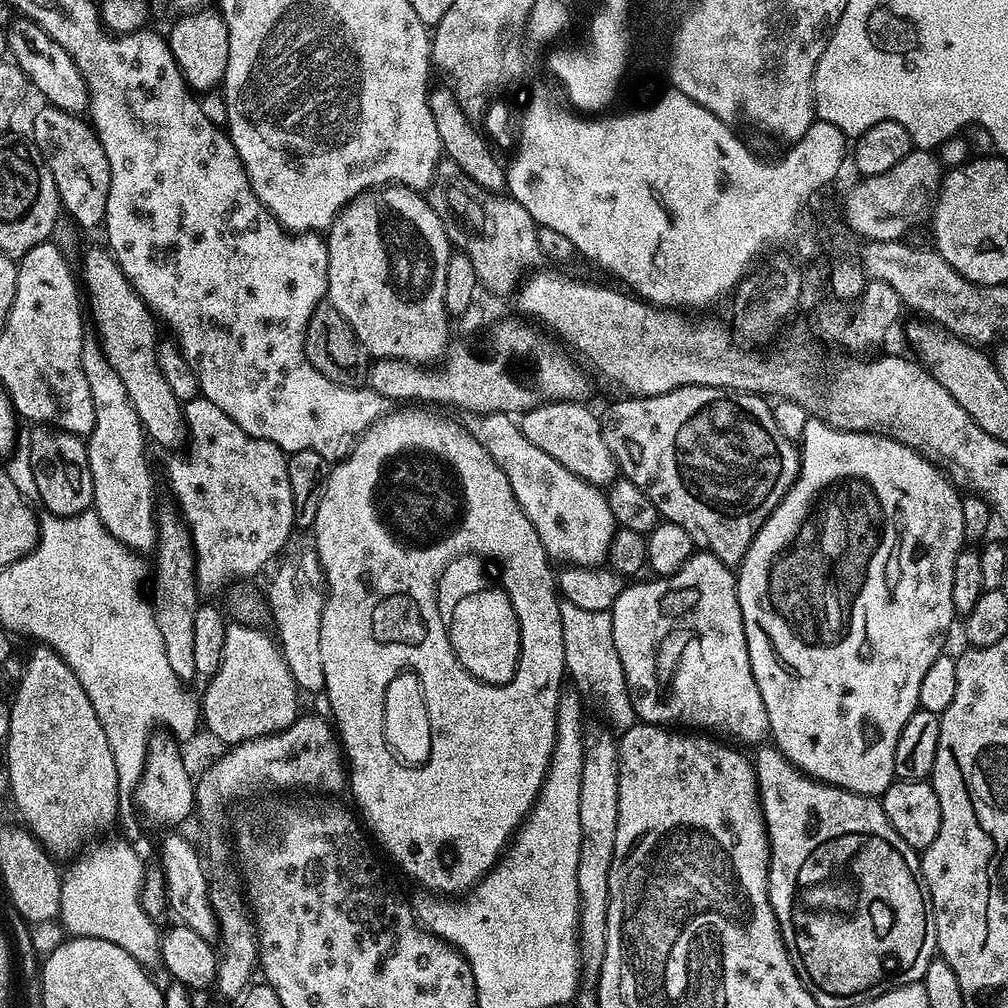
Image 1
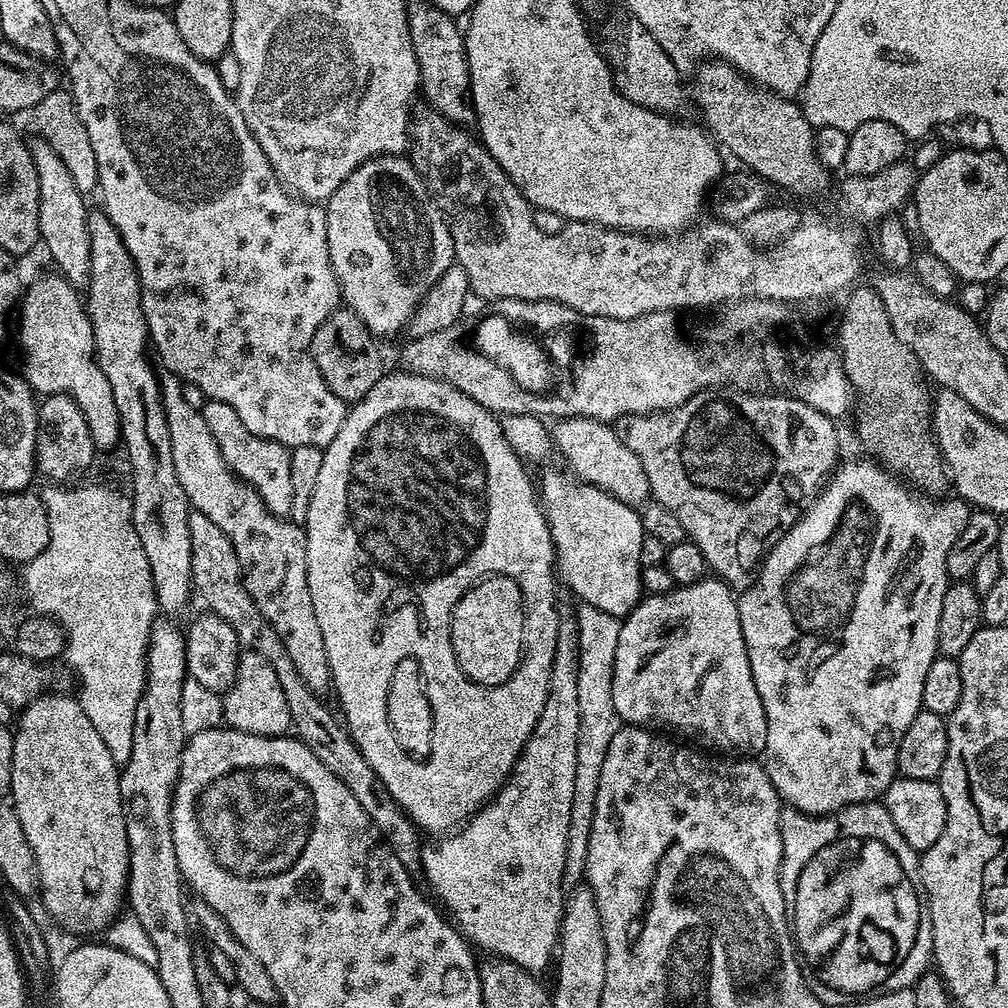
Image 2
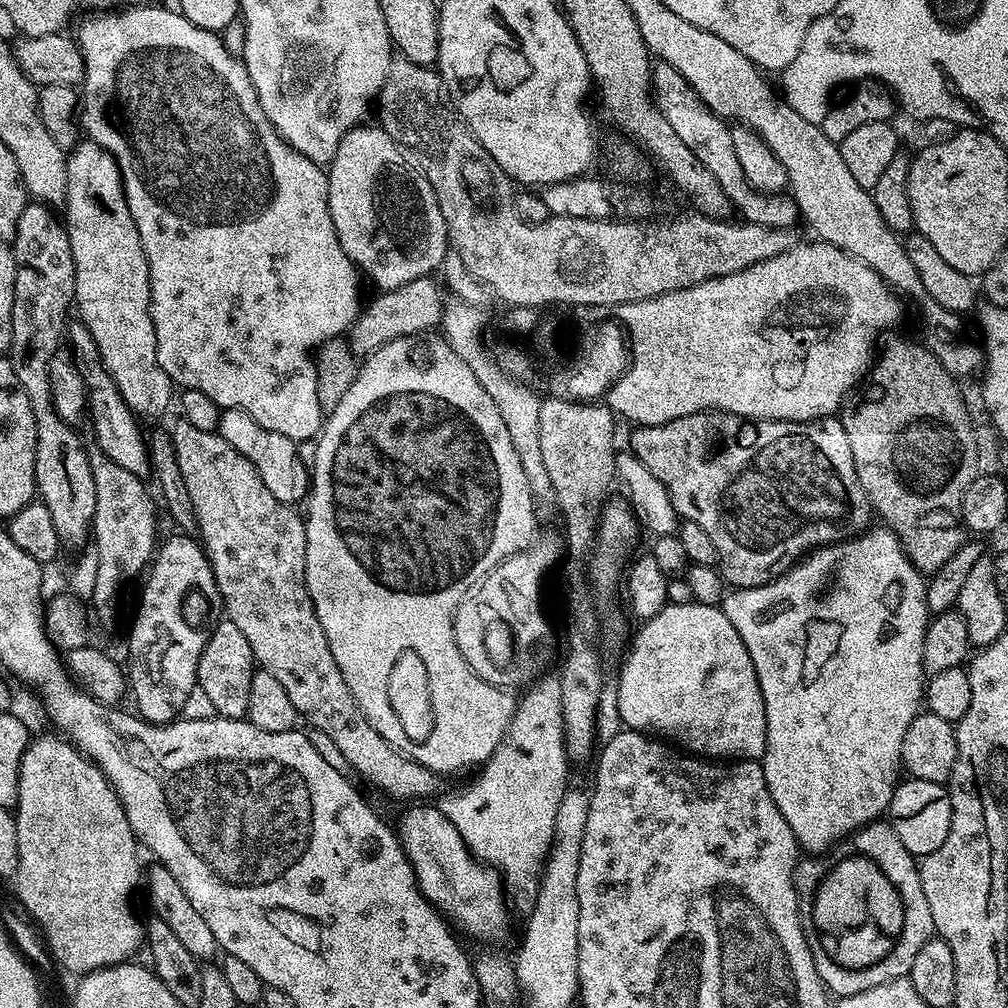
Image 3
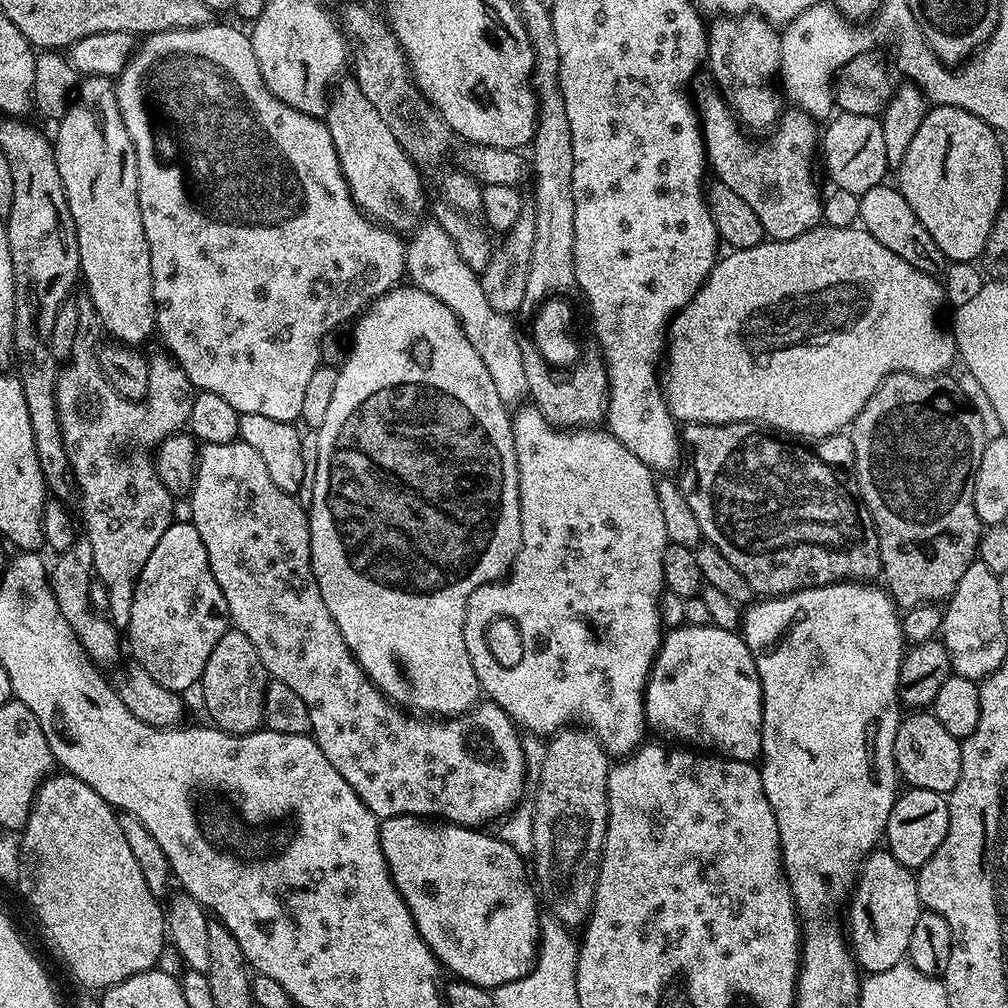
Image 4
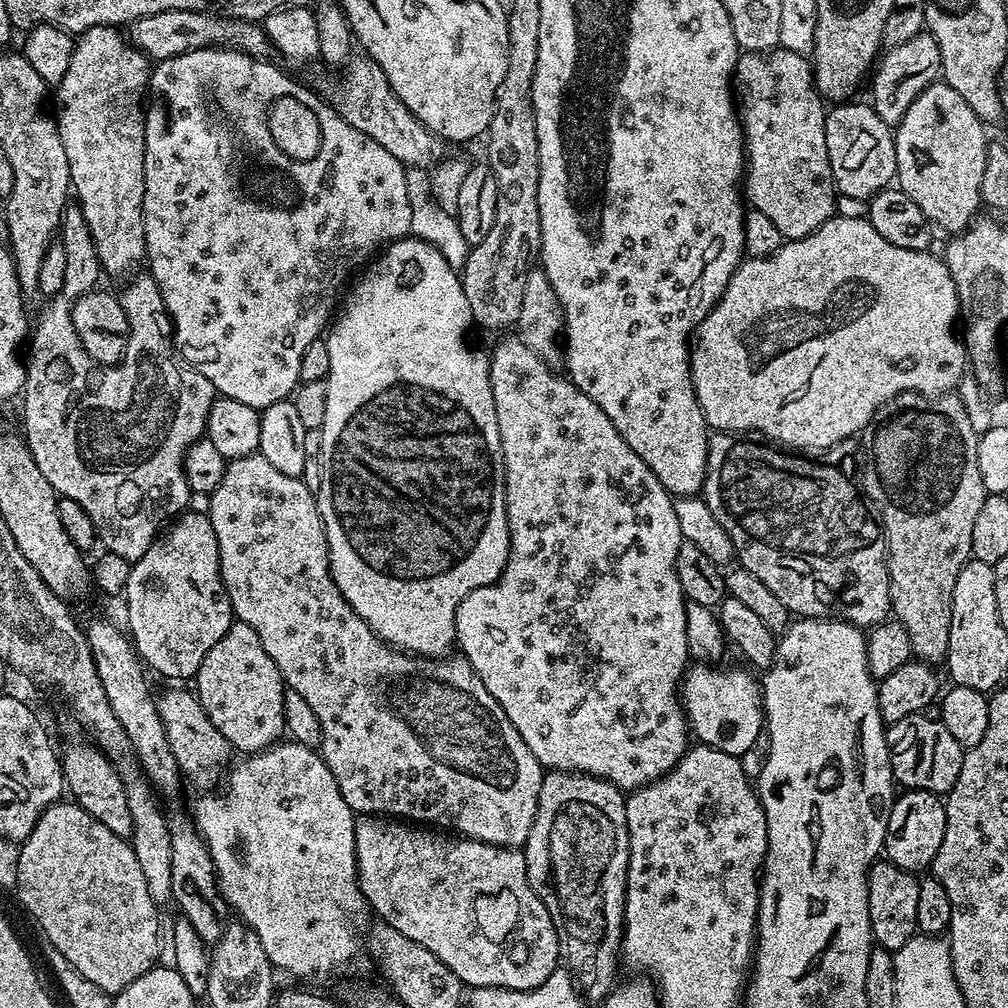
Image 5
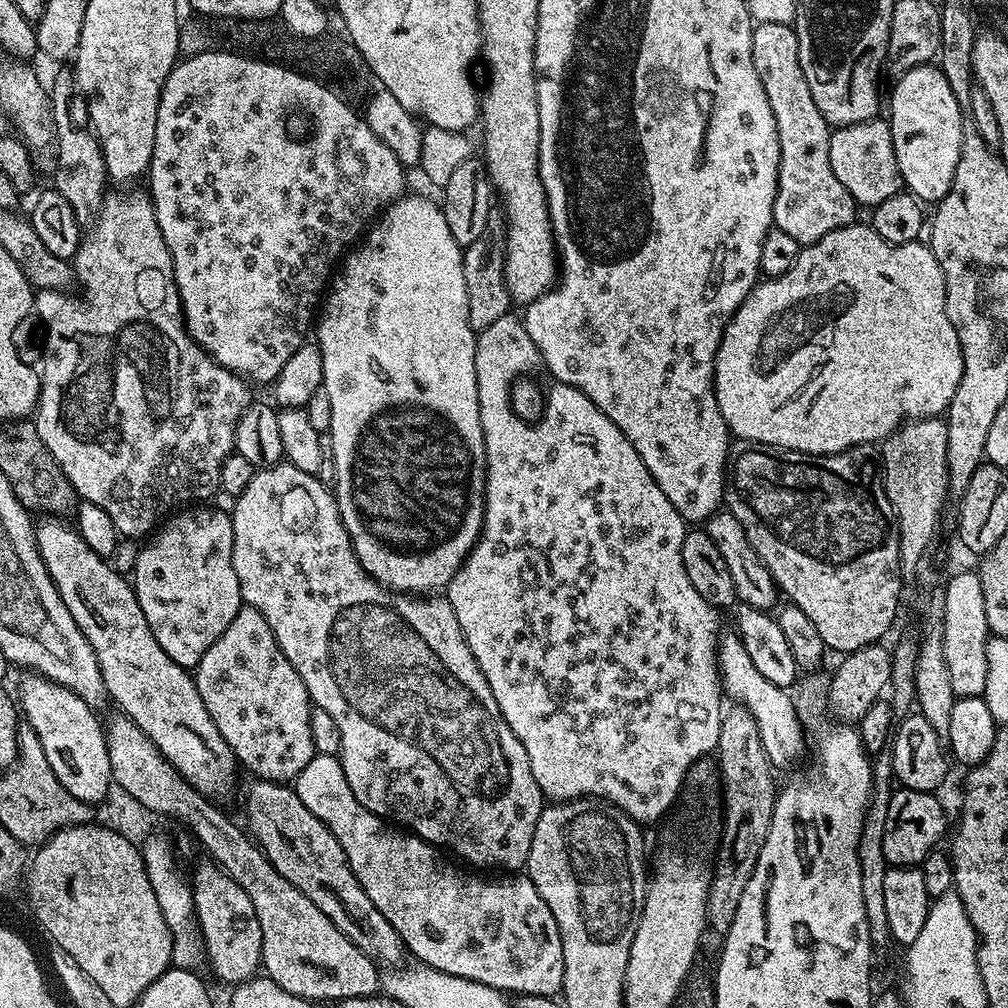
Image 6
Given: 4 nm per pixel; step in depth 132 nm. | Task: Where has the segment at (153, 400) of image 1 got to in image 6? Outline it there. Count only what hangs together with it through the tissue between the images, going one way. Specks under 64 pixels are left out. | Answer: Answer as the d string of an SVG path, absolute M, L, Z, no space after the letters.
M281 462L272 468L255 471L250 486L240 496L235 497L233 504L236 505L230 508L234 526L232 565L234 574L238 574L241 601L247 607L258 610L258 614L262 614L266 622L270 622L270 630L274 630L274 638L282 654L286 654L290 666L294 666L294 670L306 686L308 699L315 707L326 710L330 718L334 718L340 735L338 759L346 774L346 782L350 782L350 790L354 790L354 798L358 798L358 802L362 802L366 810L403 826L411 835L421 836L423 840L436 845L437 848L447 850L453 857L465 856L469 860L467 861L469 865L477 864L477 866L472 865L477 869L523 869L528 862L530 842L534 838L534 826L546 807L546 797L530 770L530 758L526 758L526 746L518 742L514 730L510 730L506 718L502 718L502 710L498 710L498 702L494 702L494 694L490 694L490 682L486 682L462 634L462 626L458 626L458 618L454 618L454 610L450 602L440 594L432 594L427 598L401 594L377 582L358 562L356 551L350 542L350 534L342 522L336 497L330 491L329 485L311 472L298 470L298 466Z

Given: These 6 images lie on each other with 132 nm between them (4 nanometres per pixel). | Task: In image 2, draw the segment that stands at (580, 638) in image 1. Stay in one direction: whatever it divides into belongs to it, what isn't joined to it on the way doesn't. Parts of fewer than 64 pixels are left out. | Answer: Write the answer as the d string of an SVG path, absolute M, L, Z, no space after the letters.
M589 604L577 607L579 628L578 670L578 754L574 762L574 803L570 805L570 830L566 834L566 862L564 886L571 890L584 880L586 854L590 850L590 826L594 826L594 802L598 802L598 777L602 775L602 762L606 750L614 742L614 734L622 727L618 710L614 710L613 670L614 657L621 634L621 619Z

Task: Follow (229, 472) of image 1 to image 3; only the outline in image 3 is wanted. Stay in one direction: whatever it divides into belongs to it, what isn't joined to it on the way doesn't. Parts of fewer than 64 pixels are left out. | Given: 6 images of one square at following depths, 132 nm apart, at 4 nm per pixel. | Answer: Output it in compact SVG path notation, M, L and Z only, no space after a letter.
M233 408L221 411L218 434L226 442L230 442L230 446L234 446L234 450L238 450L242 458L250 458L262 482L266 482L266 490L270 490L270 494L274 494L278 502L296 506L300 499L301 503L309 495L310 468L302 462L302 458L298 458L297 441L285 438L283 434L274 434L274 430L266 430L266 426L258 426L258 422L250 418L250 414Z

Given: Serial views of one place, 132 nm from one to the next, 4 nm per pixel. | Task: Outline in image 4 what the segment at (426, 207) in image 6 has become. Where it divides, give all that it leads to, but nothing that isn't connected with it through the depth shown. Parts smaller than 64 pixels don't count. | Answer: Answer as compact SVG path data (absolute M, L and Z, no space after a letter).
M397 286L391 288L389 292L368 305L366 311L355 321L356 329L350 332L350 347L348 356L338 369L338 383L334 386L334 398L330 398L330 407L326 410L326 418L322 421L322 426L318 429L318 466L316 471L311 473L310 488L312 484L312 508L307 509L308 529L310 530L310 550L312 551L312 573L318 582L318 590L322 594L322 602L326 602L326 610L330 610L330 618L338 626L346 646L355 656L360 669L366 673L369 680L380 689L381 692L391 693L391 688L396 684L396 675L400 668L396 665L396 660L405 660L404 668L408 671L408 680L412 683L412 700L420 708L425 708L425 713L435 714L440 718L451 718L461 715L473 707L481 699L482 693L478 674L474 674L474 662L470 662L470 654L466 650L466 638L464 637L464 615L466 606L470 602L470 594L474 594L476 588L483 584L495 584L501 578L507 577L512 563L516 560L516 555L522 542L522 522L520 521L520 495L518 494L518 462L516 461L516 451L514 450L514 434L512 433L512 416L506 409L505 404L498 398L498 392L494 390L494 382L490 379L490 370L482 362L478 350L470 346L470 342L464 336L460 323L456 321L456 316L438 298L434 298L426 290L415 286Z

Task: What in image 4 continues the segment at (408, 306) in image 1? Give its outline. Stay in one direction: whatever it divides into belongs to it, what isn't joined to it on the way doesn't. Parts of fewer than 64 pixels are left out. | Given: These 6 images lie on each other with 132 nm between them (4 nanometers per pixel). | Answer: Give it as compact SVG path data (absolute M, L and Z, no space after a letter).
M354 78L347 79L341 79L331 93L326 123L352 201L369 220L397 234L411 234L425 219L421 169L413 164L402 146L398 146L398 138L390 134L390 126L382 122L378 110L374 110L366 94L362 94L358 82Z

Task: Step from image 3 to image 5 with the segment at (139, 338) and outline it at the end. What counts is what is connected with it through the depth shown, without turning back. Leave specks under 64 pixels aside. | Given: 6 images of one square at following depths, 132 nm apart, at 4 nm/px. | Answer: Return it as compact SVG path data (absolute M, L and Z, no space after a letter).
M103 24L102 26L94 26L90 30L79 33L78 39L75 41L72 49L72 57L70 58L70 70L66 70L66 78L62 78L62 82L55 85L54 88L54 115L56 118L56 129L58 130L58 138L62 138L62 147L66 149L66 162L70 166L70 178L72 179L71 191L74 193L75 199L78 201L82 214L86 218L86 226L90 226L90 234L96 243L98 250L98 258L100 259L100 267L105 273L108 272L112 276L124 276L135 273L136 267L141 266L145 259L144 251L144 118L145 113L142 111L142 105L146 100L146 93L150 88L150 61L139 48L129 46L120 37L121 29L116 26Z

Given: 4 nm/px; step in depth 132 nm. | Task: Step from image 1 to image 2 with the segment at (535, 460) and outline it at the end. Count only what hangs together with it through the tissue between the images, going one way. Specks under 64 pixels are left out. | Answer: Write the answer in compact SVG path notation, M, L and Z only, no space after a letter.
M548 472L538 480L538 499L548 523L552 545L556 547L559 577L563 587L568 588L580 604L596 606L619 618L626 617L642 599L640 554L645 534L640 513L633 505L614 498L609 492L603 492L592 484L572 480L567 480L556 472Z

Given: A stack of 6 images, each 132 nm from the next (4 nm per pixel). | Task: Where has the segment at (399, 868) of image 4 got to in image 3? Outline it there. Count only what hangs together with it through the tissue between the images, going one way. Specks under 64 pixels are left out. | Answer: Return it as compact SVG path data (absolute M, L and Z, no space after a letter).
M412 806L408 813L398 824L400 845L403 846L408 861L412 863L412 869L416 875L418 886L425 898L432 903L437 912L443 914L453 925L460 924L464 932L477 936L480 940L500 940L504 931L508 928L508 912L510 904L506 899L504 882L499 872L489 864L482 864L462 842L462 834L446 818L446 814L440 812L439 807L420 808L424 806Z

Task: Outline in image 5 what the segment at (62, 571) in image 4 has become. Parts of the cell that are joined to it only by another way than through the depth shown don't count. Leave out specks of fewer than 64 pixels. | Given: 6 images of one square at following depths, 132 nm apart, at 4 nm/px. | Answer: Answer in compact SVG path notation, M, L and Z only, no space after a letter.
M96 620L86 628L90 654L94 658L94 670L98 670L102 690L106 690L106 698L114 709L114 718L122 722L122 730L126 730L126 738L130 738L144 777L152 785L157 797L165 796L172 800L180 792L182 773L174 758L174 750L170 750L170 742L166 742L166 728L158 718L154 691L152 692L144 674L145 665L136 655L129 637L121 629L120 632L108 620Z

